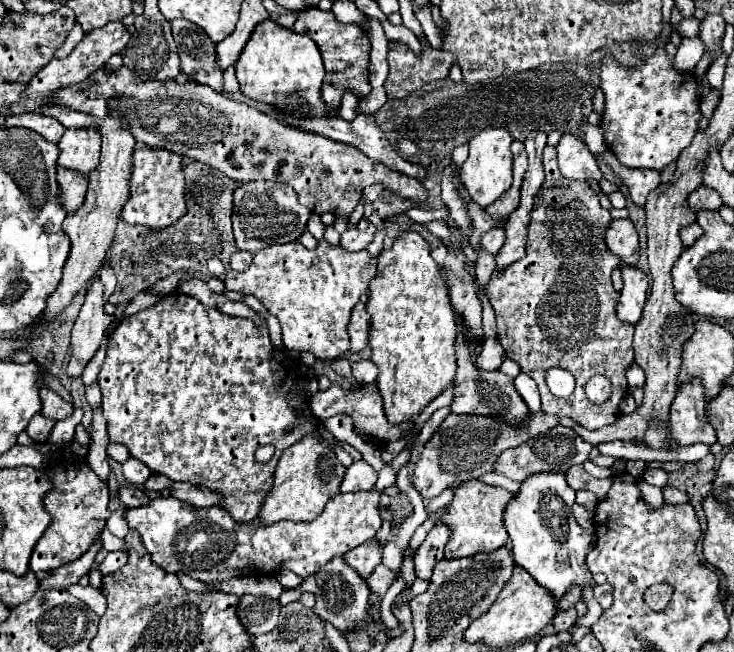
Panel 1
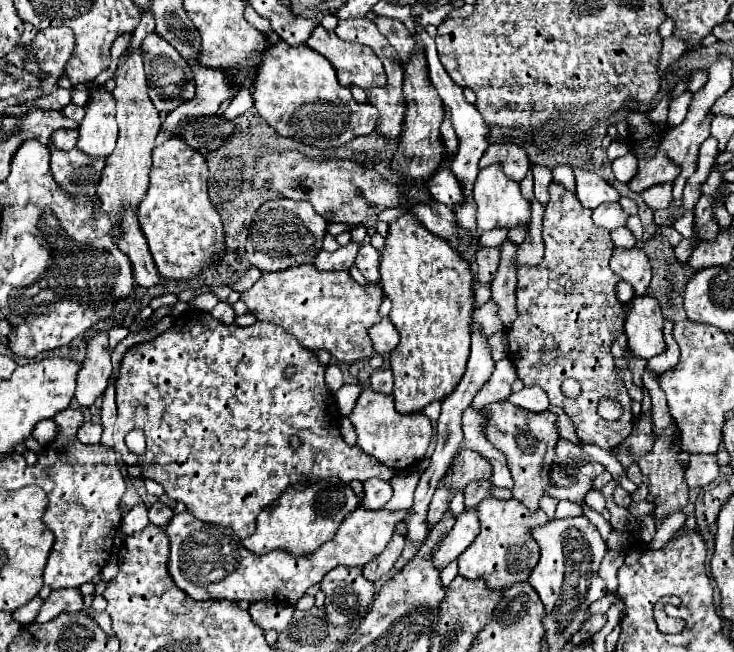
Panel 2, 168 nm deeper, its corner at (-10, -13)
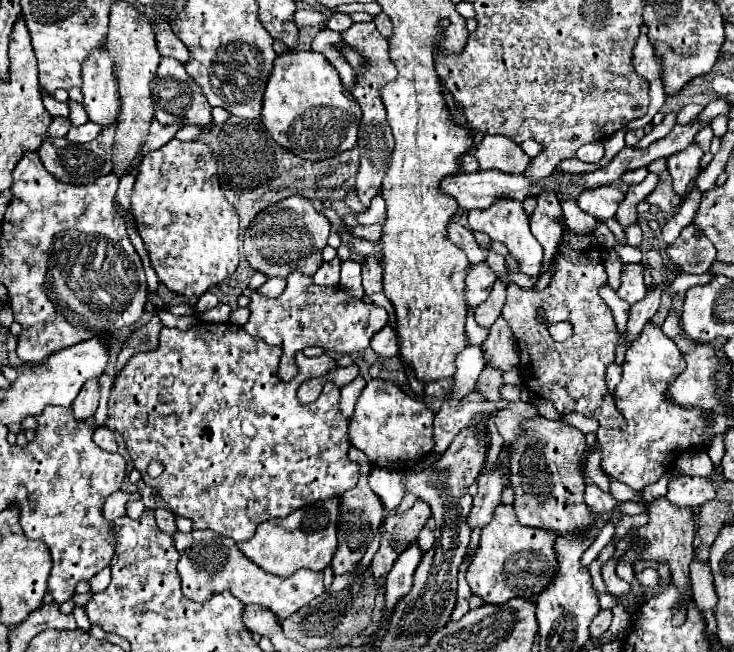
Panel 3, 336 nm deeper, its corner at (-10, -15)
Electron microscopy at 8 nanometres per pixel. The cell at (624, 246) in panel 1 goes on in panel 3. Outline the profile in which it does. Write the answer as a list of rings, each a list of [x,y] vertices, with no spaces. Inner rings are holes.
[[[624,264],[622,268],[622,286],[618,296],[628,304],[636,304],[646,294],[644,286],[644,264]]]

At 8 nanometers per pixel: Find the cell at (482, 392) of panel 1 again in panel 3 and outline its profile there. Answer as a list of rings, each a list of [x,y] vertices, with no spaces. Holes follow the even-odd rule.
[[[536,416],[534,420],[526,420],[526,424],[522,424],[522,430],[526,432],[526,440],[516,440],[514,442],[516,456],[510,456],[510,482],[516,492],[514,508],[516,508],[518,520],[524,526],[548,528],[548,530],[554,530],[556,534],[576,532],[580,528],[586,528],[592,520],[592,512],[588,510],[584,502],[586,482],[584,482],[582,466],[580,466],[584,458],[584,450],[586,450],[584,434],[574,426],[568,426],[556,420],[546,420],[542,416]]]

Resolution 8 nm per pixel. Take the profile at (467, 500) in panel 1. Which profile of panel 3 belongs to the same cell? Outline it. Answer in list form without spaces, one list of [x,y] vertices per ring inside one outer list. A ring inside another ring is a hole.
[[[498,504],[492,522],[482,528],[480,546],[466,570],[472,592],[488,604],[504,604],[516,596],[534,600],[550,584],[556,570],[554,538],[556,532],[522,526],[514,516],[512,504]]]

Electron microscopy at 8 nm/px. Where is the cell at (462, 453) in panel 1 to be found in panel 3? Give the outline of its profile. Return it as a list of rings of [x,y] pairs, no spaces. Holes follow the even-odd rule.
[[[430,518],[430,520],[426,522],[426,526],[422,528],[422,532],[418,534],[418,542],[422,544],[422,546],[420,546],[422,552],[426,552],[426,550],[434,544],[434,518]]]

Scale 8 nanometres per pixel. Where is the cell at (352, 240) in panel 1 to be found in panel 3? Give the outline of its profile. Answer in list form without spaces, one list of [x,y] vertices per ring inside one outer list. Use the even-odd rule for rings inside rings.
[[[374,256],[362,258],[362,286],[366,294],[382,292],[382,266]]]

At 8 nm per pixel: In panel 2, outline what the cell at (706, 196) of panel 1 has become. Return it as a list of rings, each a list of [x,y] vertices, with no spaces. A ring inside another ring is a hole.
[[[682,240],[676,248],[674,248],[674,254],[676,254],[676,262],[680,262],[680,264],[684,264],[688,258],[690,258],[690,254],[692,254],[692,240]]]

